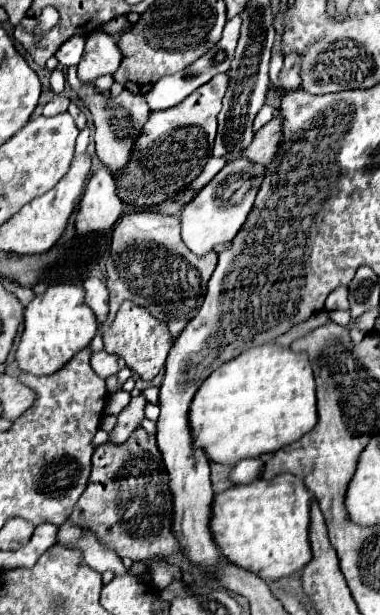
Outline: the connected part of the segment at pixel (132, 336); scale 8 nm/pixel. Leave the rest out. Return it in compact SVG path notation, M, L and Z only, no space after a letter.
M124 301L116 313L116 319L112 321L110 329L104 333L104 349L120 359L126 361L126 367L130 367L134 373L140 375L142 381L150 383L162 369L164 361L172 349L172 335L168 331L168 325L148 313L148 309L134 305L132 301Z

